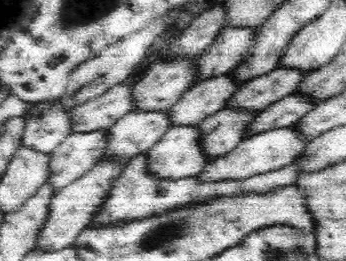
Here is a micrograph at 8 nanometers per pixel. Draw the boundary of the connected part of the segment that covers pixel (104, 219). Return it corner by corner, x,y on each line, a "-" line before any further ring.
147,152
134,155
123,167
121,175
113,181
111,191
107,192
107,197
99,209
99,213
93,217
91,225
102,226
108,223
128,222
129,220
141,219
148,215
158,214
168,209
183,207
184,205
213,199
217,196
232,196
244,194
245,192
267,192
276,190
276,187
295,184
297,177
301,173
301,158
297,158
293,163
268,171
259,175
253,175
247,179
226,179
214,182
201,182
199,176
181,179
161,179
153,176
147,170

